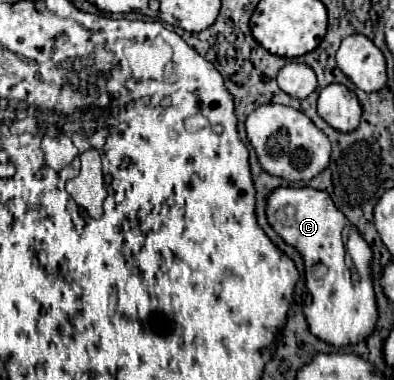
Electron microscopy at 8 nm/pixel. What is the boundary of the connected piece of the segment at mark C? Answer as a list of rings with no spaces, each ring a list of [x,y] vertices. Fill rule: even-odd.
[[[275,188],[267,198],[265,214],[271,228],[303,258],[305,288],[311,294],[311,306],[303,306],[303,314],[307,318],[311,334],[331,346],[357,344],[359,340],[367,338],[377,322],[375,292],[369,280],[371,248],[359,236],[359,232],[355,232],[351,222],[335,208],[335,204],[331,204],[331,198],[325,192],[315,192],[313,188]]]

